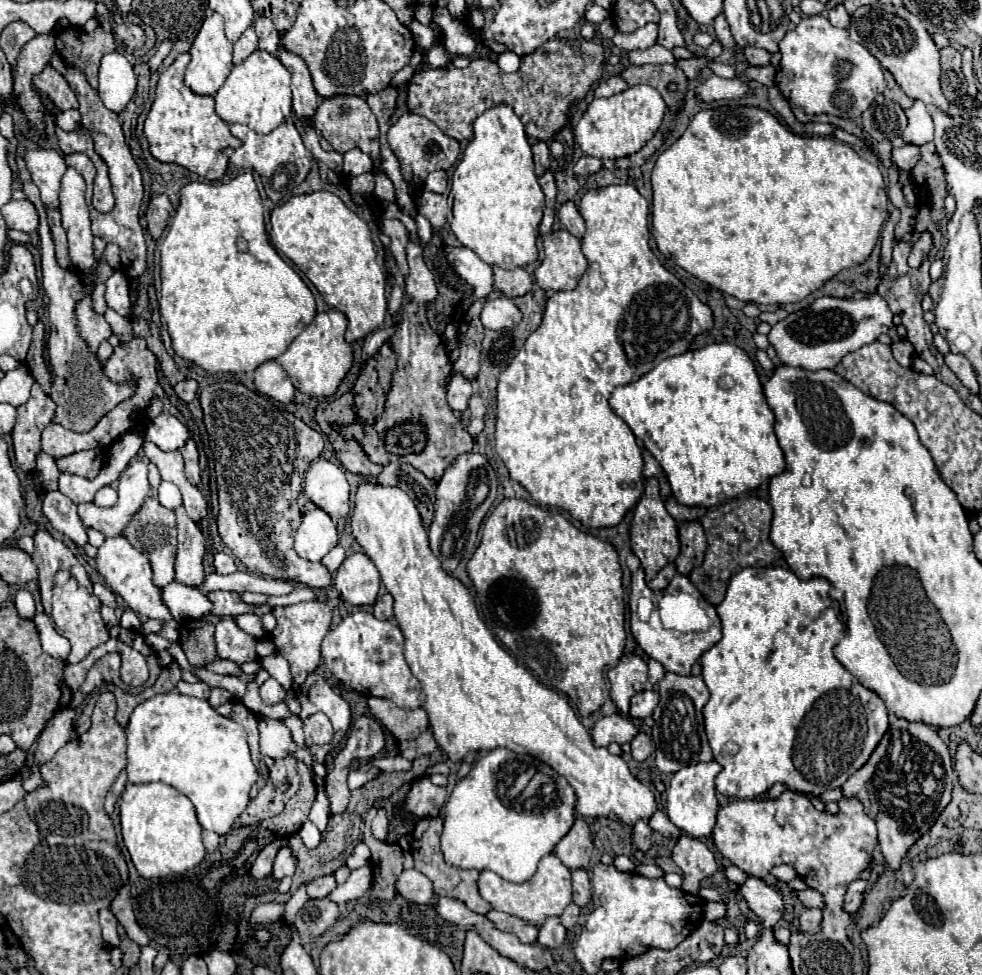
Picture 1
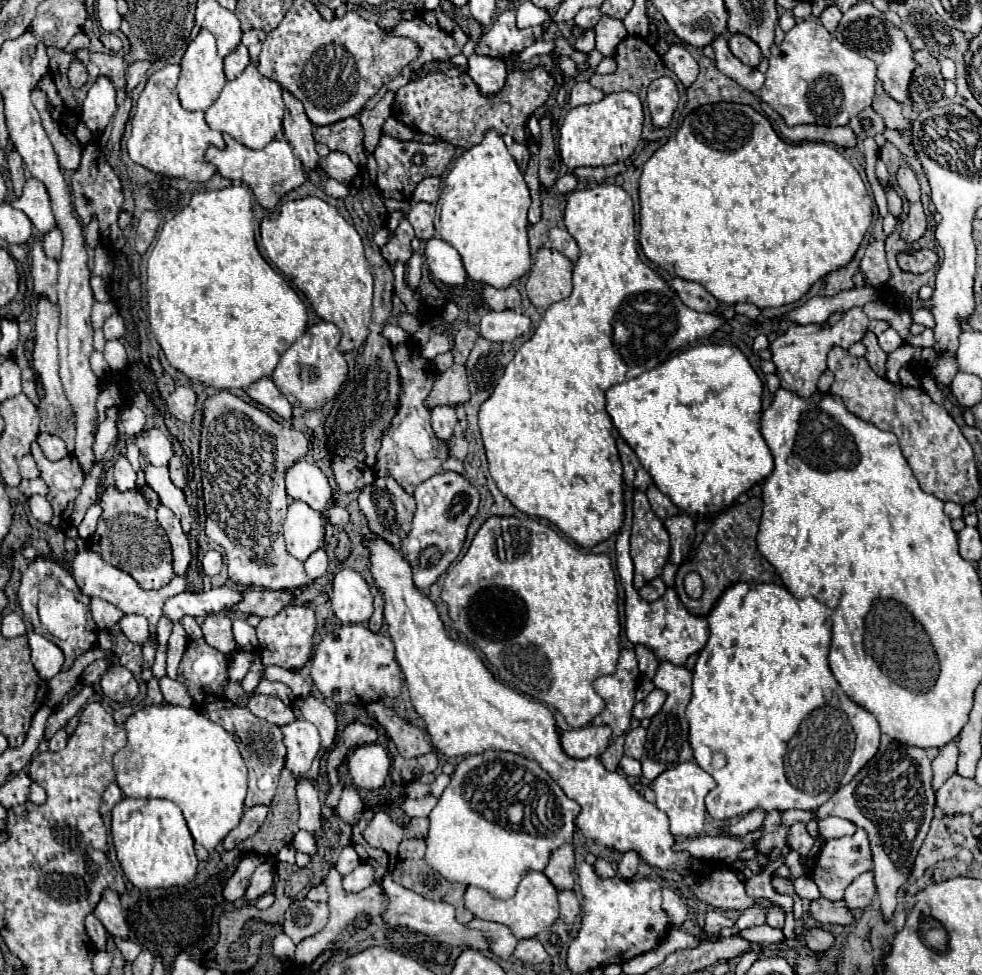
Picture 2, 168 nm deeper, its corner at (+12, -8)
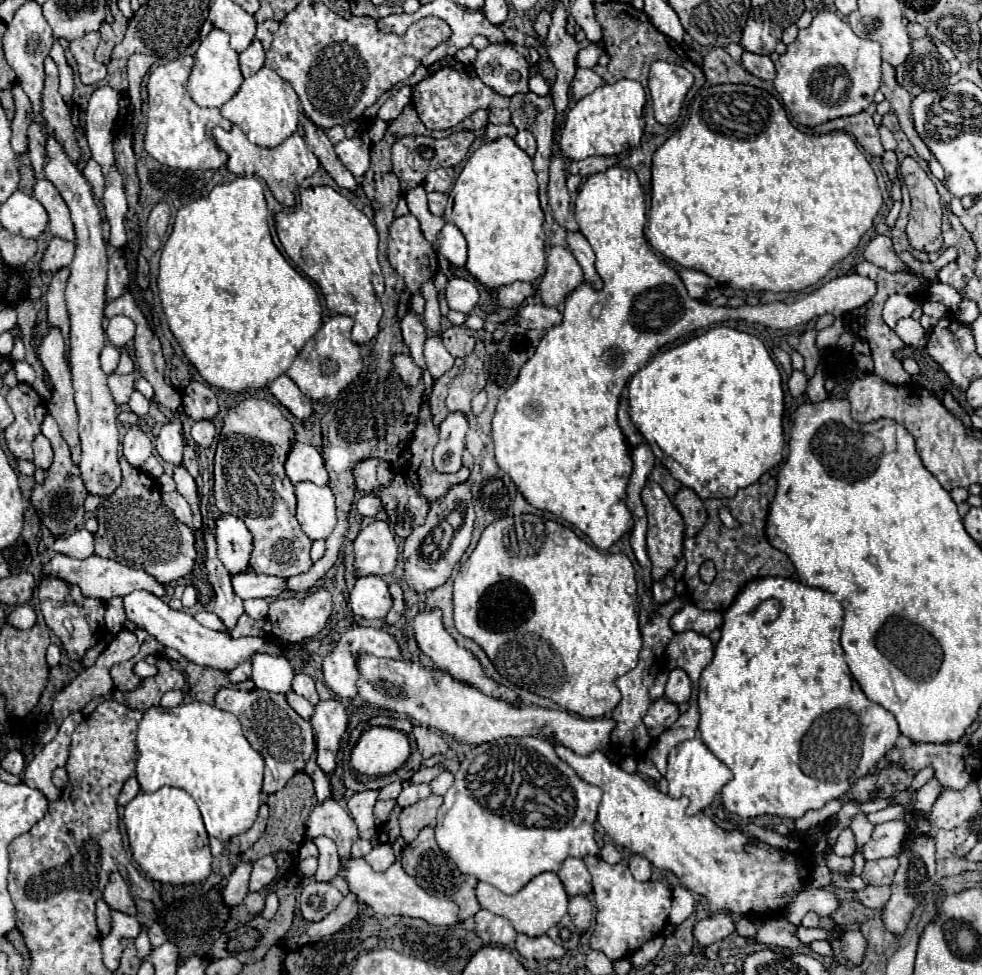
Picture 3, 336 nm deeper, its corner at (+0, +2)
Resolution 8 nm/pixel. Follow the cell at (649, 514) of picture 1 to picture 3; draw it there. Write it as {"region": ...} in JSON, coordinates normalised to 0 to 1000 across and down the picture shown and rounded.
{"region":[[[660,494],[654,503],[654,515],[658,519],[660,525],[660,550],[658,550],[658,566],[664,574],[664,593],[666,595],[674,595],[695,572],[695,554],[697,554],[697,535],[692,525],[684,519],[682,511],[678,509],[678,505],[668,496],[668,494]]]}

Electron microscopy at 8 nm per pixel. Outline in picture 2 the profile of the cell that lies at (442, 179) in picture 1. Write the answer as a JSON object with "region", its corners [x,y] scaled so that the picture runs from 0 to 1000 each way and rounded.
{"region":[[[432,183],[424,191],[418,209],[426,209],[426,207],[446,207],[446,203],[448,203],[448,183]]]}

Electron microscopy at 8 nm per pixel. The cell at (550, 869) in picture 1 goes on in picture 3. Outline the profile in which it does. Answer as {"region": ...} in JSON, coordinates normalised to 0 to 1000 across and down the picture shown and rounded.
{"region":[[[564,894],[548,896],[546,901],[542,901],[523,919],[511,917],[509,913],[505,913],[503,909],[499,909],[495,905],[487,905],[487,909],[485,909],[485,921],[487,921],[487,925],[489,925],[489,929],[493,933],[497,933],[497,935],[501,935],[505,939],[517,942],[525,956],[536,958],[540,962],[546,962],[546,960],[556,958],[562,950],[566,950],[572,944],[572,939],[578,933],[578,917],[576,917],[576,913],[574,913],[568,896],[564,896]]]}

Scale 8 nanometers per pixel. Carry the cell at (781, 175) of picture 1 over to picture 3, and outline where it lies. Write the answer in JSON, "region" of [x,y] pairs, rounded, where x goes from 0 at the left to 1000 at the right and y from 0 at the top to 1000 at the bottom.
{"region":[[[762,86],[717,88],[709,96],[703,109],[701,127],[695,129],[686,139],[682,139],[664,160],[664,189],[666,189],[666,203],[662,205],[660,236],[658,236],[658,244],[664,250],[664,254],[697,275],[713,277],[733,291],[764,299],[776,299],[776,297],[813,299],[831,291],[843,281],[843,277],[851,269],[862,265],[874,252],[878,240],[888,232],[888,226],[898,211],[898,197],[894,193],[892,178],[882,160],[874,154],[866,137],[862,135],[819,137],[804,127],[800,113],[784,94]]]}

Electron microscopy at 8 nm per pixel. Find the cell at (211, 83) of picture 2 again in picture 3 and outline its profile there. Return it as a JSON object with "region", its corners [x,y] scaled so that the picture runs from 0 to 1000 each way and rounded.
{"region":[[[216,31],[204,45],[200,57],[198,57],[198,70],[193,74],[191,80],[191,94],[196,98],[196,103],[202,109],[208,111],[226,111],[244,90],[246,86],[246,74],[242,68],[242,55],[234,49],[232,43],[232,35],[228,35],[226,31]]]}

